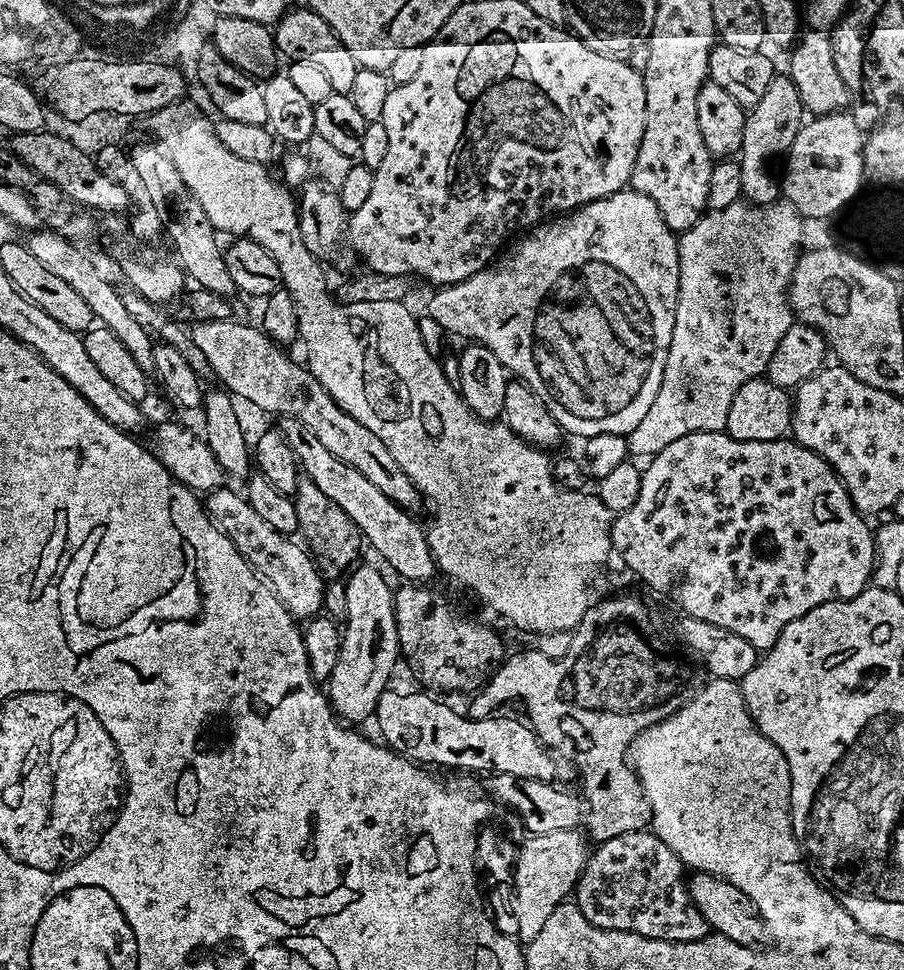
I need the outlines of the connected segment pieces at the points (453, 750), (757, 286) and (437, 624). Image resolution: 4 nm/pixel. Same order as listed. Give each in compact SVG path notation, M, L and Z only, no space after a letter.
M424 690L401 697L381 696L376 703L374 720L384 731L383 743L399 756L421 766L441 764L444 768L465 768L468 772L500 773L547 782L556 780L553 753L540 743L523 719L511 720L508 716L500 716L504 714L493 714L474 720L463 711L455 712L440 700L443 699Z
M781 198L775 204L750 204L737 202L726 206L722 210L708 210L700 217L690 230L679 233L678 236L678 298L674 301L674 315L672 317L672 337L670 338L670 350L664 358L664 373L662 374L662 386L656 388L654 406L646 410L646 418L638 422L632 431L628 433L628 451L633 457L644 456L651 458L660 452L670 442L678 442L678 438L686 438L686 434L695 432L723 432L726 426L726 414L730 414L730 402L734 402L734 394L746 386L746 382L757 379L761 374L767 373L768 363L774 350L778 350L778 342L782 342L782 334L790 330L794 323L792 305L788 302L788 283L792 281L794 266L800 259L804 240L805 217L787 200Z
M397 587L394 592L400 655L405 661L408 659L406 668L414 677L415 683L436 694L444 694L440 692L468 692L467 694L472 694L483 688L487 684L489 676L496 671L506 656L504 644L500 641L499 634L484 624L475 624L468 616L459 616L448 605L447 598L439 596L436 592L431 592L431 587L400 587L404 588Z

